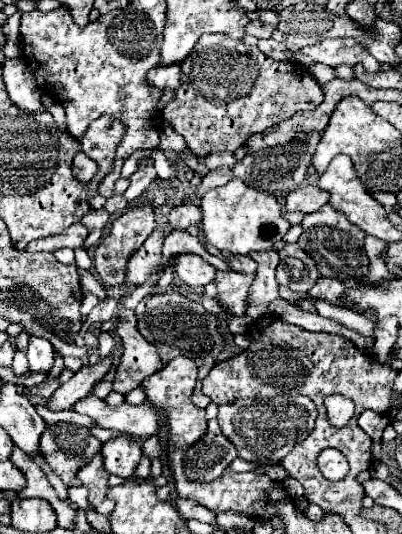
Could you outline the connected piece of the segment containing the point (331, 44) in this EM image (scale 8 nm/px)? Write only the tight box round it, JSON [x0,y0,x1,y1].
[301,39,381,73]

